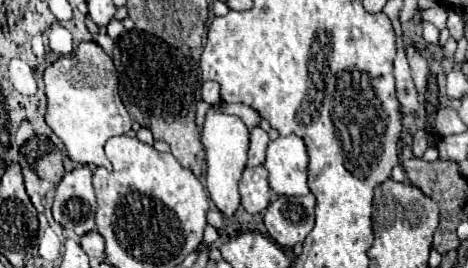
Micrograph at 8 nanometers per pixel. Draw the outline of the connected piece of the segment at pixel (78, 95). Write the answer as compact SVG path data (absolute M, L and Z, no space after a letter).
M82 42L72 54L60 56L44 70L44 84L48 98L44 120L64 142L68 158L88 166L110 168L104 156L104 142L132 128L132 118L118 96L118 72L112 58L96 42Z

